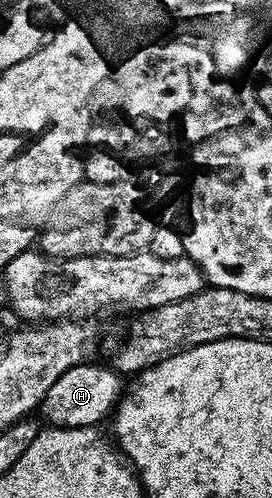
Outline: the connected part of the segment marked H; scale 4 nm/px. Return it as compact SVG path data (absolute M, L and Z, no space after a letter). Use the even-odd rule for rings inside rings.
M82 363L63 371L59 379L55 379L51 391L47 391L43 402L45 417L50 426L58 429L78 429L79 427L100 426L101 420L108 418L117 407L123 396L122 374L105 365L89 365Z

